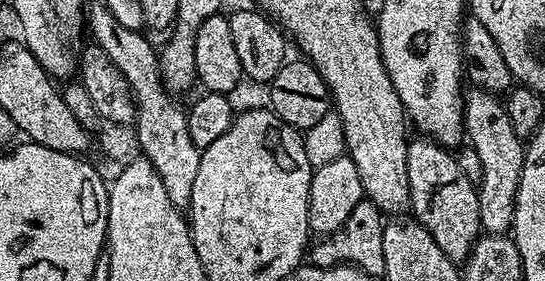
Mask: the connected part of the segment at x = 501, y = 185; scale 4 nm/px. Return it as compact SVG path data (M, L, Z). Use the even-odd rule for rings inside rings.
M479 88L464 94L464 128L470 149L482 160L482 180L478 183L478 216L484 234L507 235L516 212L518 184L522 180L525 139L514 132L507 105L497 95Z

